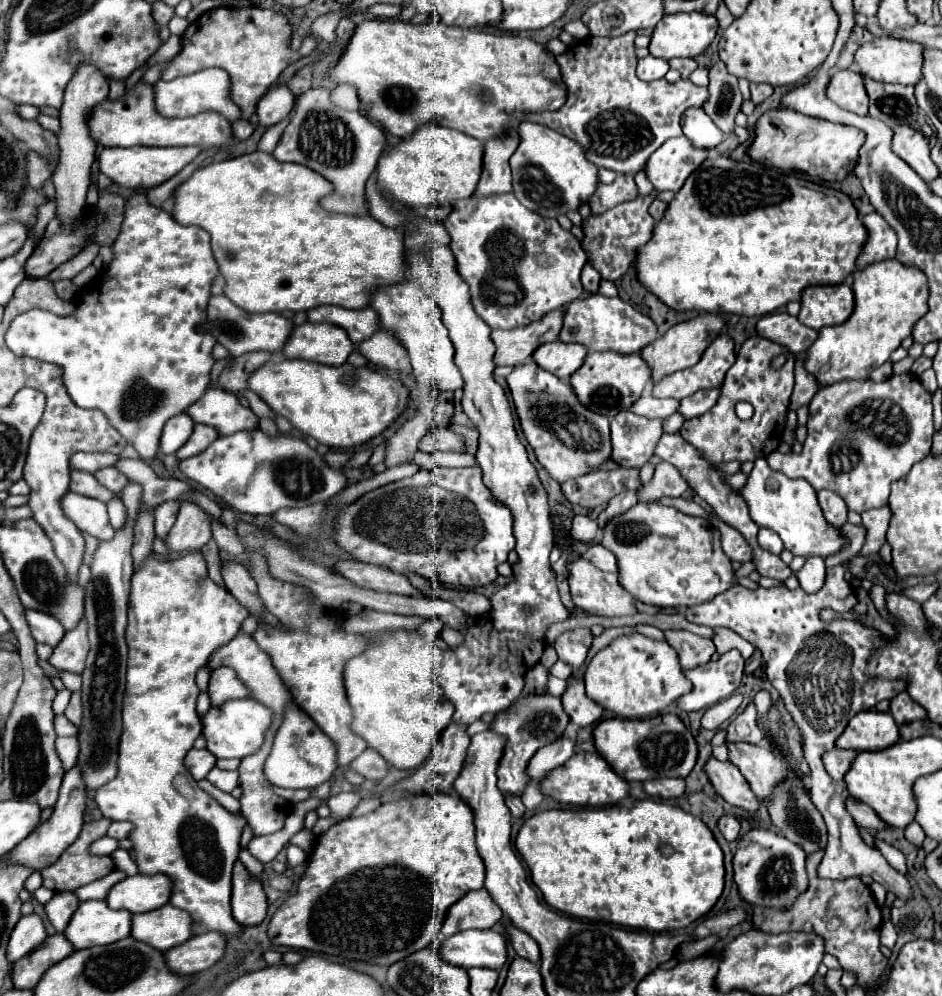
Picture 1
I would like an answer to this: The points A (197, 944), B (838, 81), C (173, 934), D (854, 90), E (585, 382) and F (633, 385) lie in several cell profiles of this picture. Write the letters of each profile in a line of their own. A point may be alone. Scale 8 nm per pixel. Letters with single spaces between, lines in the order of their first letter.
A
B D
C
E F

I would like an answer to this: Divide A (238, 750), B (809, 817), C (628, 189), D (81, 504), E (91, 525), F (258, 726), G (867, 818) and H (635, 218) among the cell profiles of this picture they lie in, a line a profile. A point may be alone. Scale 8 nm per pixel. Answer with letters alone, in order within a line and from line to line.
A F
B
C
D E
G
H

